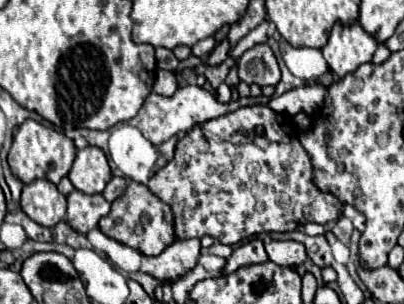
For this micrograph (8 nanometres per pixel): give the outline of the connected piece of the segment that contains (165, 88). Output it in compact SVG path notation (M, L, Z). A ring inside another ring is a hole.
M159 71L155 85L153 85L153 93L161 95L161 97L171 97L177 91L177 81L175 81L175 73L171 71Z

